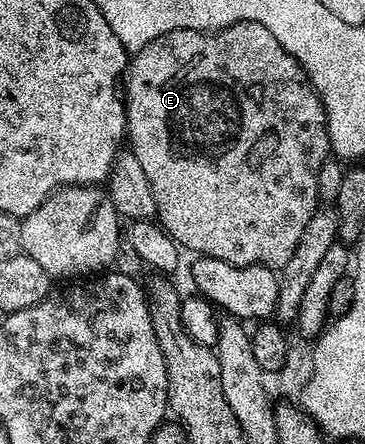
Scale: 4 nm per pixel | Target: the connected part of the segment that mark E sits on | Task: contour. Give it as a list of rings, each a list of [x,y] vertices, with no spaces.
[[[237,22],[213,32],[173,30],[152,40],[129,59],[124,75],[124,101],[128,146],[144,168],[144,175],[151,185],[158,205],[156,218],[162,229],[174,237],[179,247],[186,249],[187,246],[195,250],[195,255],[224,260],[233,266],[269,266],[275,272],[281,271],[282,266],[288,264],[292,252],[296,252],[296,240],[300,240],[304,224],[308,224],[308,220],[319,209],[318,177],[331,148],[322,98],[314,91],[314,85],[308,80],[300,63],[282,47],[280,40],[276,40],[276,36],[272,36],[264,24],[255,22]]]

